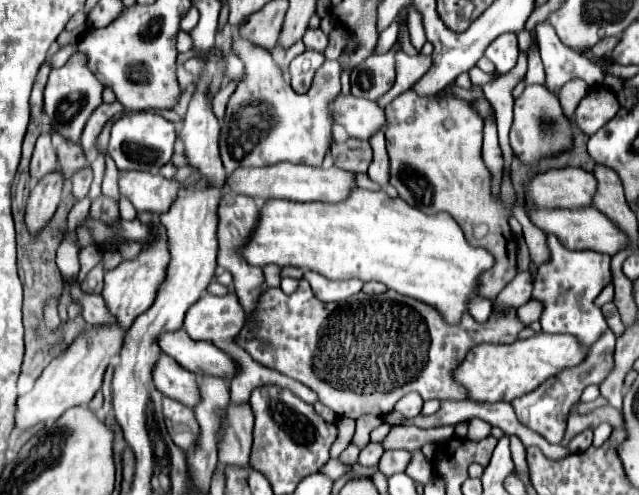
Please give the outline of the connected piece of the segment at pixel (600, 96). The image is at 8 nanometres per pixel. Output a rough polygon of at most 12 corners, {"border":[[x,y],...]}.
{"border":[[607,88],[589,90],[575,124],[595,134],[621,106]]}

